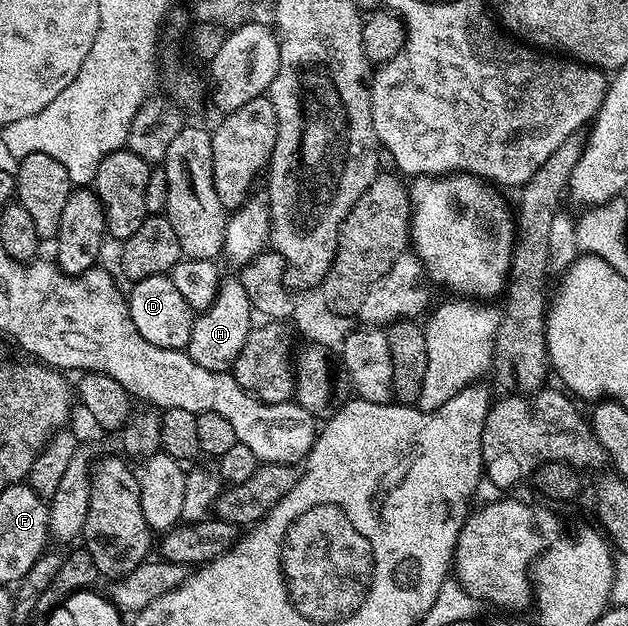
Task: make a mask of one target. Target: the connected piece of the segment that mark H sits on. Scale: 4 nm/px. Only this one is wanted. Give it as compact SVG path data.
M226 279L217 292L213 305L194 319L187 345L188 359L212 372L232 369L235 358L239 358L239 350L243 350L243 342L247 342L254 327L253 316L255 317L255 309L244 283L240 279Z

